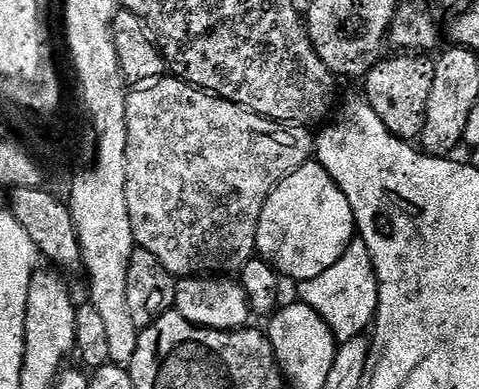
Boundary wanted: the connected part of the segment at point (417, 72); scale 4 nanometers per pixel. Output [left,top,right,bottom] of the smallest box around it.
[364,55,436,139]

